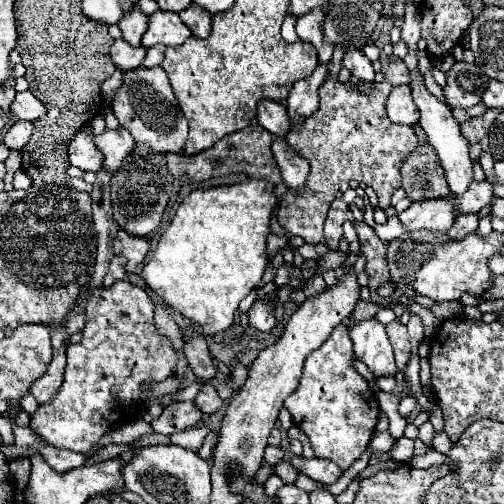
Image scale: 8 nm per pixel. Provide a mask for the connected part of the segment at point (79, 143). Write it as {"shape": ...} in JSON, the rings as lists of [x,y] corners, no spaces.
{"shape":[[[84,130],[78,132],[70,146],[68,146],[68,160],[72,166],[88,172],[98,172],[100,164],[104,162],[104,156],[100,154],[100,150],[92,144],[92,134],[86,134]]]}

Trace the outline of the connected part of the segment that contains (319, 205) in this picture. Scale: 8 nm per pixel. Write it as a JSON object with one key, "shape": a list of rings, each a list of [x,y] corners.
{"shape":[[[326,80],[320,86],[320,108],[304,120],[302,128],[292,128],[286,136],[294,152],[308,160],[310,176],[304,196],[292,196],[292,192],[286,192],[280,200],[278,222],[284,228],[284,236],[268,236],[268,254],[272,258],[288,246],[293,236],[302,236],[306,244],[324,242],[322,224],[330,204],[336,198],[340,182],[366,182],[366,186],[378,194],[380,208],[386,210],[390,206],[394,190],[400,188],[400,164],[418,144],[418,138],[410,126],[394,124],[386,116],[384,104],[390,90],[392,84],[388,80],[380,84],[360,80],[342,84],[338,80]]]}

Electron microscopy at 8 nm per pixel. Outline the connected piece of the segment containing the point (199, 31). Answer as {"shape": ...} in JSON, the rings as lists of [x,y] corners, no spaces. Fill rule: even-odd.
{"shape":[[[192,4],[186,10],[182,10],[178,16],[190,28],[190,32],[196,38],[208,38],[210,36],[210,20],[212,20],[212,14],[208,10]]]}

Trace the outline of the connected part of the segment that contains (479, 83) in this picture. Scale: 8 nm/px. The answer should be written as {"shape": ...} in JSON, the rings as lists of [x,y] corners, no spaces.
{"shape":[[[456,62],[446,72],[446,84],[442,86],[446,104],[450,108],[468,108],[480,102],[480,94],[488,88],[488,76],[476,68],[476,64]]]}

